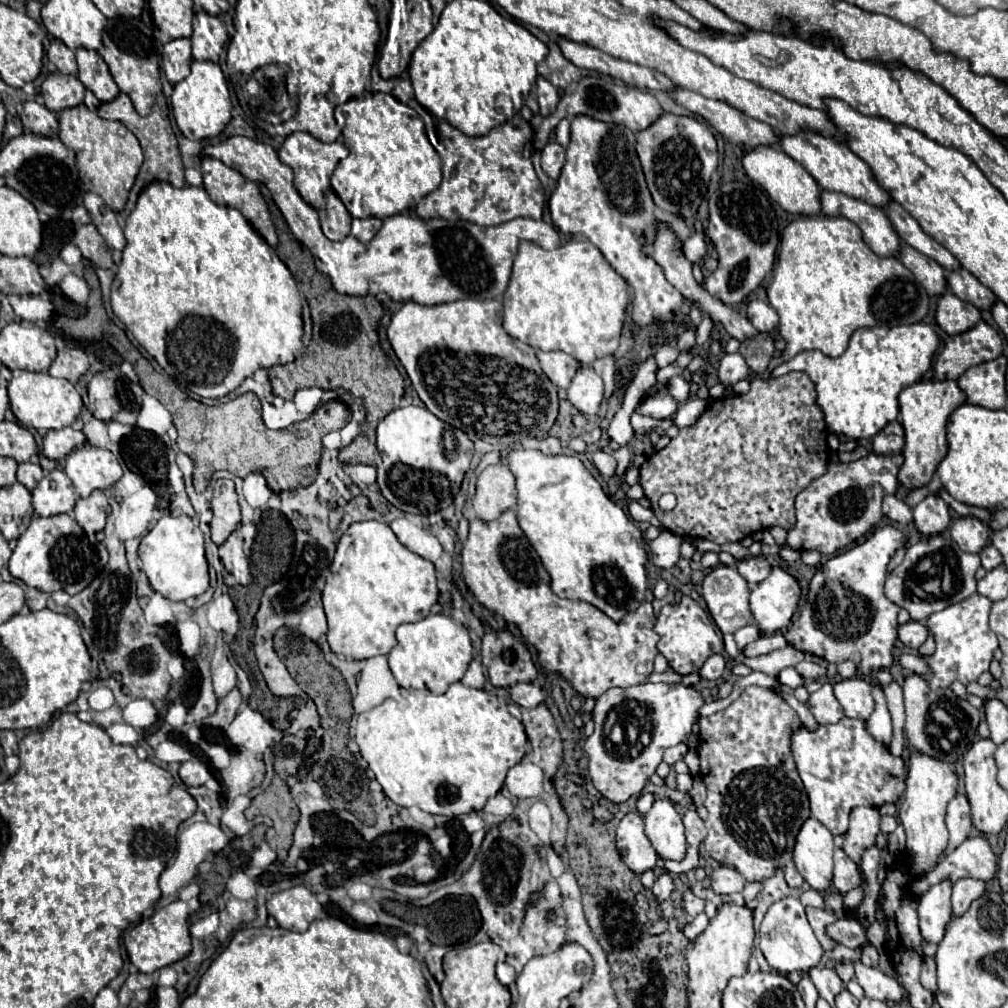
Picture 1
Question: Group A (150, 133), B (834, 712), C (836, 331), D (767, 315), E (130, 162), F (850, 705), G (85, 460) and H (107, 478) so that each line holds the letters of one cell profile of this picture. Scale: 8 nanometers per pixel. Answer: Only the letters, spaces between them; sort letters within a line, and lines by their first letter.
A
B
C
D
E
F
G H

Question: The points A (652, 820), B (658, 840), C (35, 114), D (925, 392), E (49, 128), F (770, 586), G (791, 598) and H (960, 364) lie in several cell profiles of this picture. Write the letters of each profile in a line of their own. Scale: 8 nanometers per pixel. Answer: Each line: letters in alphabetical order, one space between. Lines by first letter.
A B
C E
D
F G
H

